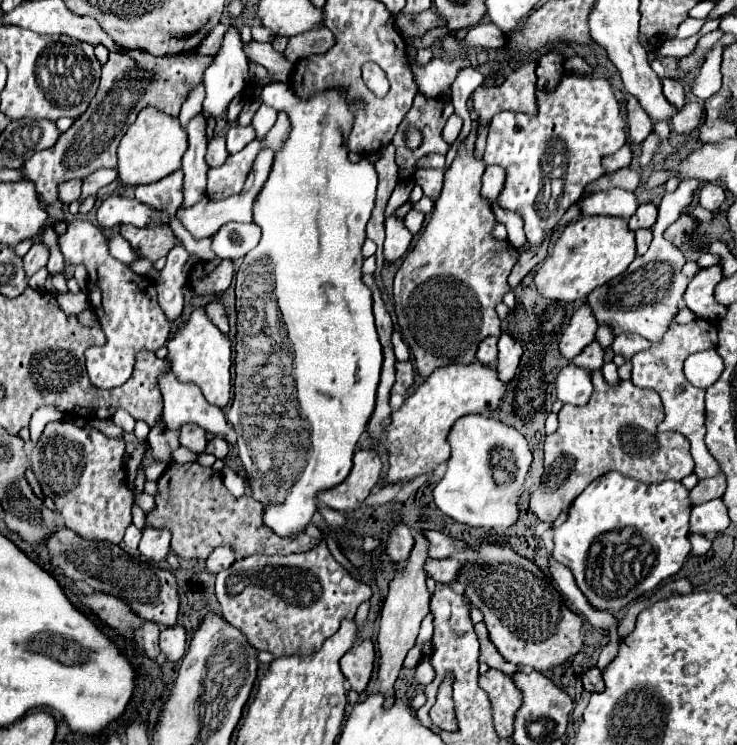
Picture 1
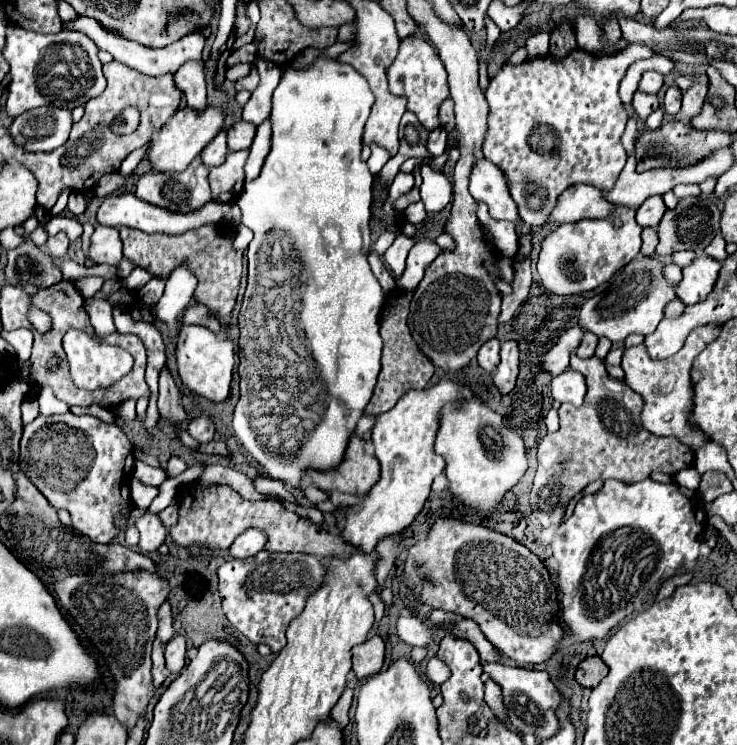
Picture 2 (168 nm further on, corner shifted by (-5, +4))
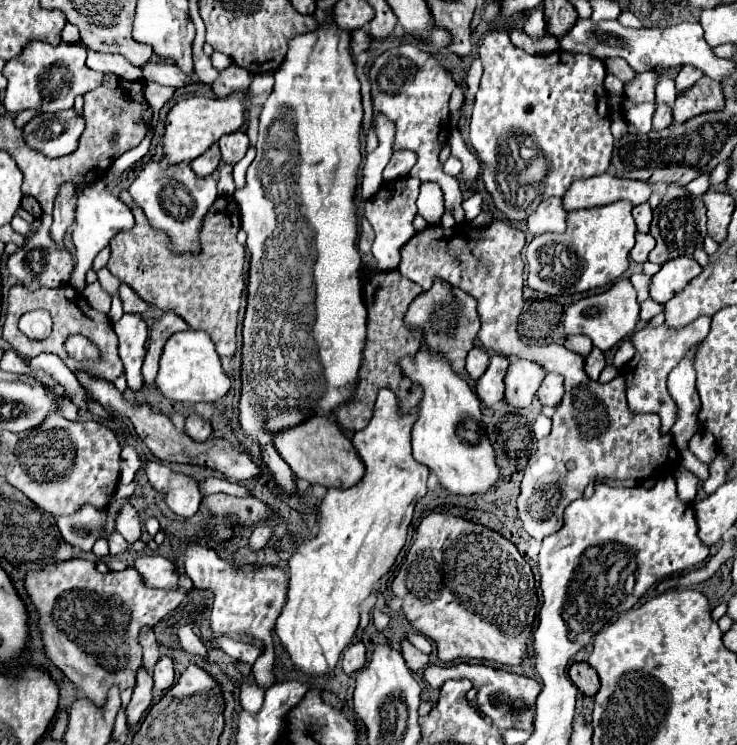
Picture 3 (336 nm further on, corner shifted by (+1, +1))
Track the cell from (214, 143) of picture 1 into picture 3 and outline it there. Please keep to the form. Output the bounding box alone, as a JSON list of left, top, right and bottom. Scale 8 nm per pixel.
[189,144,221,176]

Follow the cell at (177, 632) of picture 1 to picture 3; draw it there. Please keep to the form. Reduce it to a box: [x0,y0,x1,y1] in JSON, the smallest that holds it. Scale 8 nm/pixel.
[153,656,175,692]

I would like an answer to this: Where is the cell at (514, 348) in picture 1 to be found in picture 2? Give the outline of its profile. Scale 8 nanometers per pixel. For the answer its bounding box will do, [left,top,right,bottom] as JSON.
[493,341,519,393]

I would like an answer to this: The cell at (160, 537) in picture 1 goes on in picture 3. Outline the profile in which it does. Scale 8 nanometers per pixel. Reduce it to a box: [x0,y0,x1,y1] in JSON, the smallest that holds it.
[115,502,141,544]

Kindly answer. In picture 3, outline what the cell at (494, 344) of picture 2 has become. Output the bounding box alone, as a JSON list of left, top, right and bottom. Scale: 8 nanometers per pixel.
[465,348,489,380]

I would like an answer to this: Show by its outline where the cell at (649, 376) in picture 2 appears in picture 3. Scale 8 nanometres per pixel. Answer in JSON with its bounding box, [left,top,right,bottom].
[623,316,711,434]

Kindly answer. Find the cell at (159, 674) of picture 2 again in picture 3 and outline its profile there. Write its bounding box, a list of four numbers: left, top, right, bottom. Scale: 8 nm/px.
[127,668,153,728]

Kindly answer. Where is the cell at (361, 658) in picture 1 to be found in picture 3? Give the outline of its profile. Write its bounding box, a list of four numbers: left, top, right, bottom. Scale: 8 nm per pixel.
[341,642,367,674]

